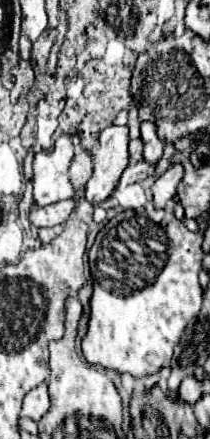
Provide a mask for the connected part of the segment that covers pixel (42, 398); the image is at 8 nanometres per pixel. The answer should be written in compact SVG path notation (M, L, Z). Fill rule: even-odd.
M42 382L40 386L32 388L26 396L24 396L24 404L22 404L22 418L32 418L34 422L38 422L50 408L50 398L48 398L48 390L46 384Z

